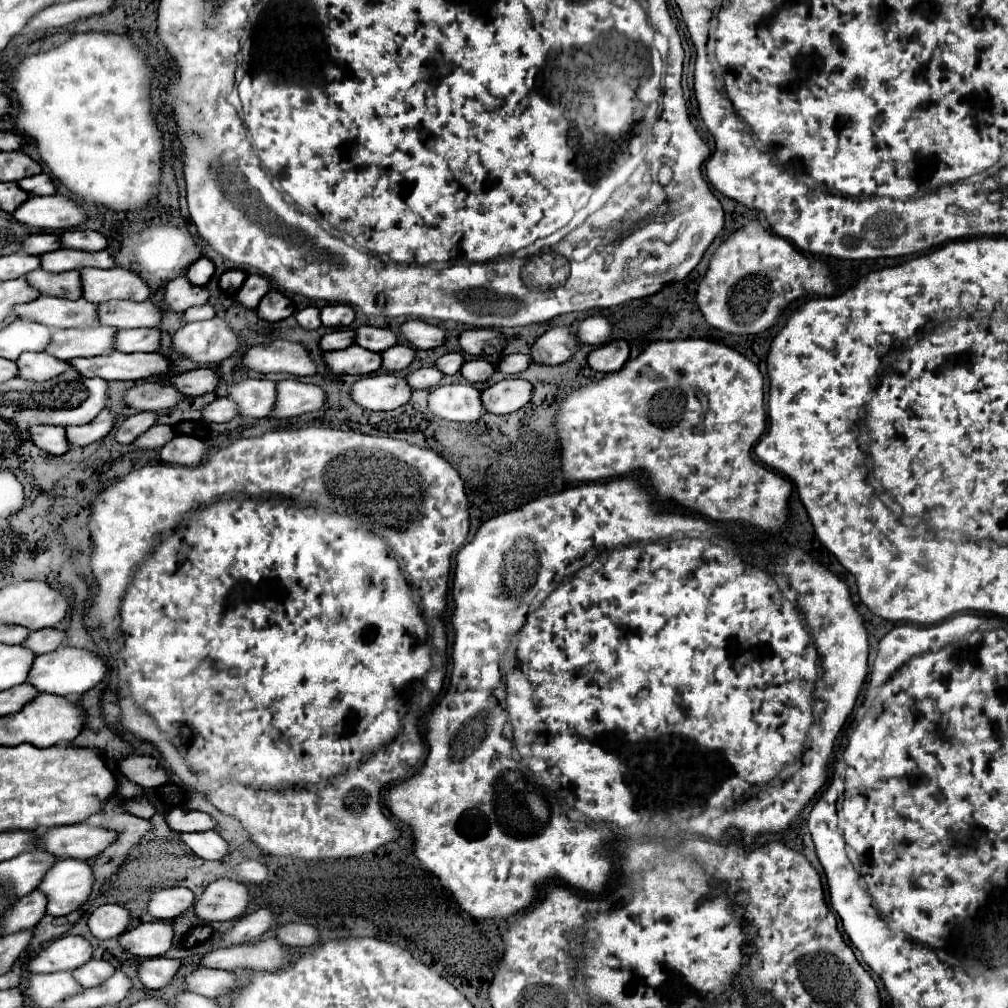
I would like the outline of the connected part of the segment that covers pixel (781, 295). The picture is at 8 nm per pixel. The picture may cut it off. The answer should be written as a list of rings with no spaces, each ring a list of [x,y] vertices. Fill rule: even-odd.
[[[750,222],[714,252],[708,272],[698,286],[696,304],[710,326],[728,334],[756,334],[770,328],[790,302],[808,292],[834,292],[828,268],[800,254],[784,238],[772,236],[756,222]]]

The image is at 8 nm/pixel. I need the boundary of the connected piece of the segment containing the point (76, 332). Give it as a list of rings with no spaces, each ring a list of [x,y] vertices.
[[[108,326],[54,330],[54,340],[46,350],[52,356],[58,356],[60,360],[110,354],[114,352],[116,332],[118,332],[116,328],[108,328]]]

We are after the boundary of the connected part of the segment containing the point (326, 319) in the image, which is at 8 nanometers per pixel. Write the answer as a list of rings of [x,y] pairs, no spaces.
[[[328,304],[322,308],[320,318],[328,328],[346,328],[354,322],[354,308],[348,304]]]

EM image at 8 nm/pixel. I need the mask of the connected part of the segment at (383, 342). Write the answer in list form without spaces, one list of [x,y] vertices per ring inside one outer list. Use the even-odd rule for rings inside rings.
[[[360,326],[356,332],[358,332],[356,344],[366,350],[372,350],[372,352],[384,352],[384,350],[392,348],[394,344],[398,344],[398,336],[390,328]]]

